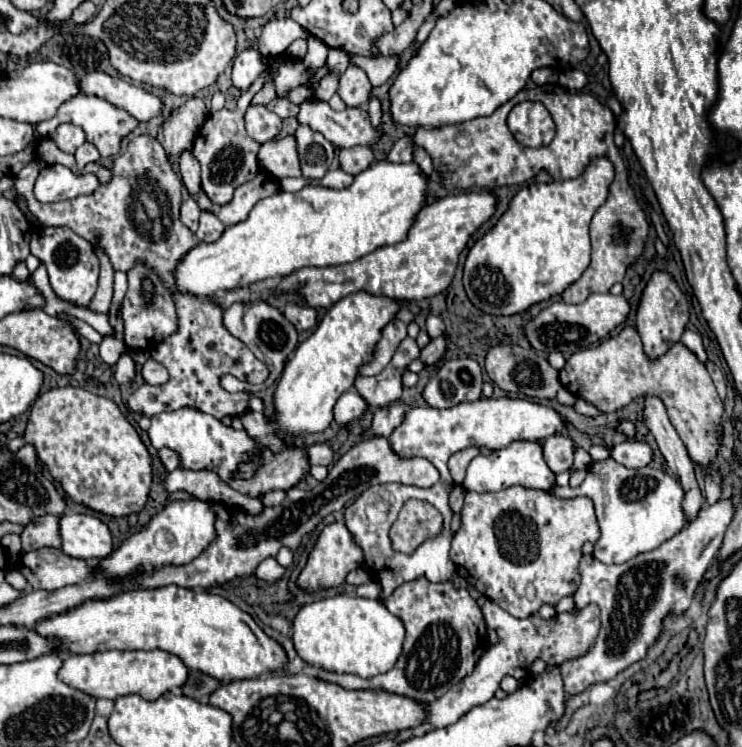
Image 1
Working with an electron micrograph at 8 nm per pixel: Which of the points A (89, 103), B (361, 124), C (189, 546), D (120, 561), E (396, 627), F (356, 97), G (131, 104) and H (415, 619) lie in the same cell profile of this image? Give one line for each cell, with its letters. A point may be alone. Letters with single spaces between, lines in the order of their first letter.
A
B
C D
E
F
G
H

